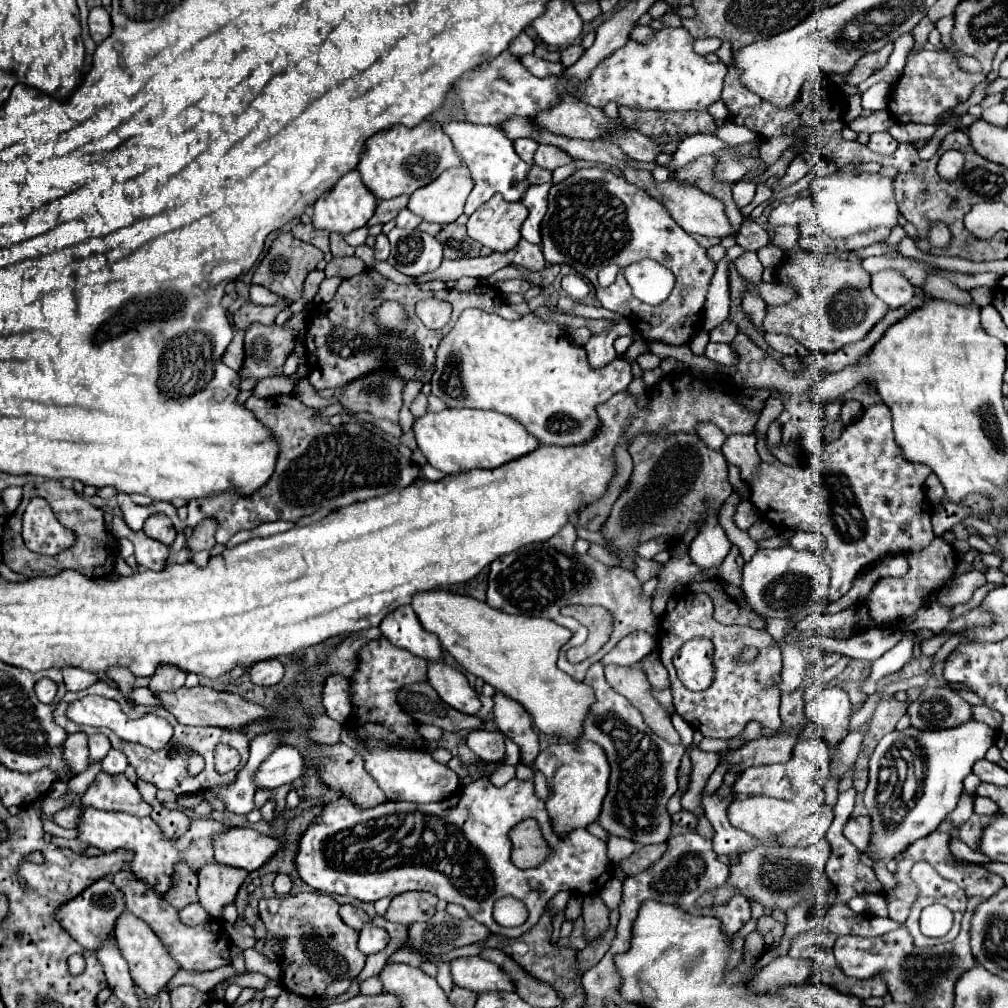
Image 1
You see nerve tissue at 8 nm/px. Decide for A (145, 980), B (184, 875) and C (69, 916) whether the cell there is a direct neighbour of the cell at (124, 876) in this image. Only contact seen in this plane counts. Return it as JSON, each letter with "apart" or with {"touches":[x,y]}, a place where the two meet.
{"A":{"touches":[156,936]},"B":{"touches":[169,903]},"C":{"touches":[120,892]}}

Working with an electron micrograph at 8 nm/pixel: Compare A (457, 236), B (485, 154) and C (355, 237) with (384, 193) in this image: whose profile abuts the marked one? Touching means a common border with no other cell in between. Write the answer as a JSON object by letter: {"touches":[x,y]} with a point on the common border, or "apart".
{"A":"apart","B":{"touches":[451,143]},"C":"apart"}

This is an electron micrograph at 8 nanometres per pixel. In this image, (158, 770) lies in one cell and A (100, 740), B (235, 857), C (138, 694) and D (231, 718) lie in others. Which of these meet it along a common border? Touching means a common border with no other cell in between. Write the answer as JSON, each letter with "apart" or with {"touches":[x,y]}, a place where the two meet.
{"A":{"touches":[108,738]},"B":"apart","C":{"touches":[149,704]},"D":{"touches":[198,725]}}

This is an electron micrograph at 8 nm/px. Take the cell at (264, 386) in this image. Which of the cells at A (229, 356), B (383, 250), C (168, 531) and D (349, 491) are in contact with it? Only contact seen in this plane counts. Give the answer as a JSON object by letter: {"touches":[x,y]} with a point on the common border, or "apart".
{"A":"apart","B":"apart","C":"apart","D":{"touches":[271,396]}}

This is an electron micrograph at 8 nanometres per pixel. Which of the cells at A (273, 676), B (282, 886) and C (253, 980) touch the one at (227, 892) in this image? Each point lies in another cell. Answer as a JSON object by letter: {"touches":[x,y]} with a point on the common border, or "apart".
{"A":"apart","B":"apart","C":"apart"}

